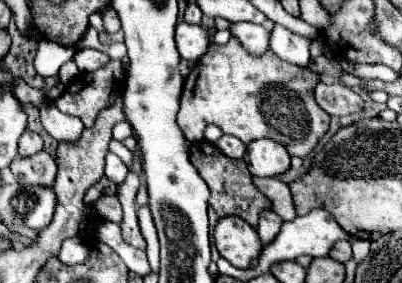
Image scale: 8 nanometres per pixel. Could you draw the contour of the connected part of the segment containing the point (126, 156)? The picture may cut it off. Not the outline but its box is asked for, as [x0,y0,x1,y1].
[110,140,134,168]

